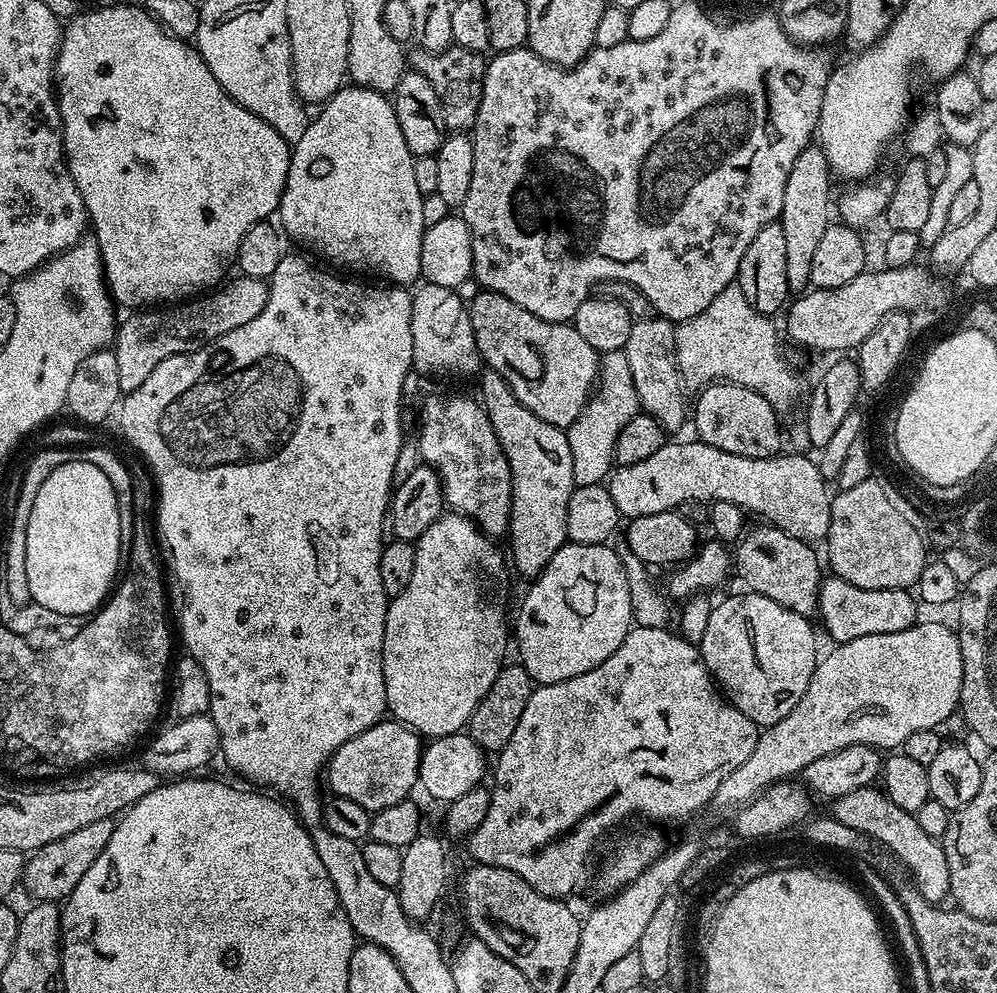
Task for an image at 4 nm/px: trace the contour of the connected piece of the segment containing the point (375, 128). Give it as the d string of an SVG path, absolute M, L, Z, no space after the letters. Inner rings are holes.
M345 86L324 101L317 112L320 113L311 117L306 134L291 149L288 177L278 209L283 235L309 248L304 250L313 257L321 256L316 258L329 260L324 261L329 265L337 264L332 265L337 269L349 268L352 271L349 273L379 278L392 286L415 285L421 279L422 238L426 227L422 218L424 197L414 183L414 157L406 146L406 138L402 138L395 103L383 92Z

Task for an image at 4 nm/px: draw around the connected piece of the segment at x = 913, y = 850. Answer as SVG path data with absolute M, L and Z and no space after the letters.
M879 787L859 788L835 801L834 817L846 827L863 833L869 841L881 840L906 867L916 889L931 904L939 905L950 896L950 866L946 866L943 843L937 837L926 834L918 826L915 815L902 806L894 806Z

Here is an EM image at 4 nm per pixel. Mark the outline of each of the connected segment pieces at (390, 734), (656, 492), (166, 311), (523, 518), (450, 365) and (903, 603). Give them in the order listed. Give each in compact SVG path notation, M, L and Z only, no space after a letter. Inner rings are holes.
M385 718L370 730L362 730L358 738L350 738L328 759L326 788L332 796L350 798L358 802L368 813L386 810L394 802L402 802L413 795L420 778L420 754L422 737L413 728L398 720Z
M698 438L684 440L681 444L665 442L650 458L637 464L619 465L607 477L606 487L614 506L618 506L621 517L633 520L650 514L662 514L679 509L682 502L703 500L705 502L734 502L745 513L757 512L761 521L773 528L781 528L799 540L809 542L823 541L828 534L830 514L832 513L833 493L828 492L829 481L820 472L820 465L808 456L784 456L777 454L770 458L746 458L742 454L726 454L718 446L704 444Z
M240 274L237 277L237 280L229 279L215 290L167 306L152 306L125 315L128 317L119 321L114 341L121 393L138 390L138 386L142 386L146 378L150 378L158 362L166 362L166 358L183 352L198 350L222 334L230 334L230 330L238 330L238 326L246 326L250 318L258 318L258 314L262 314L262 306L266 306L268 301L267 283L259 276Z
M488 370L485 373L480 380L478 399L494 426L494 434L498 434L498 442L506 454L506 462L512 471L512 509L506 533L506 540L512 543L510 564L514 572L514 567L516 567L518 575L535 578L542 574L550 558L554 558L554 554L558 554L560 547L568 540L566 510L570 506L572 489L577 487L574 482L574 466L568 433L565 429L554 426L550 422L542 422L538 414L526 410L526 406L518 402L514 390L510 390L510 386L496 372Z
M421 283L412 295L411 338L413 369L422 374L468 376L481 367L471 313L455 289Z
M832 574L829 577L820 585L818 620L824 623L832 642L854 642L854 638L866 638L866 634L898 634L898 630L906 630L917 623L918 600L909 589L866 590L846 582L841 576Z

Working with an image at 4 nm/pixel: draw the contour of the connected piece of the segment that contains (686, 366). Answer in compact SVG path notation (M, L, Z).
M739 282L726 286L702 314L676 324L676 361L685 385L693 390L717 382L746 386L762 394L777 414L790 411L800 400L800 380L780 353L772 322L772 316L763 316L746 302Z

